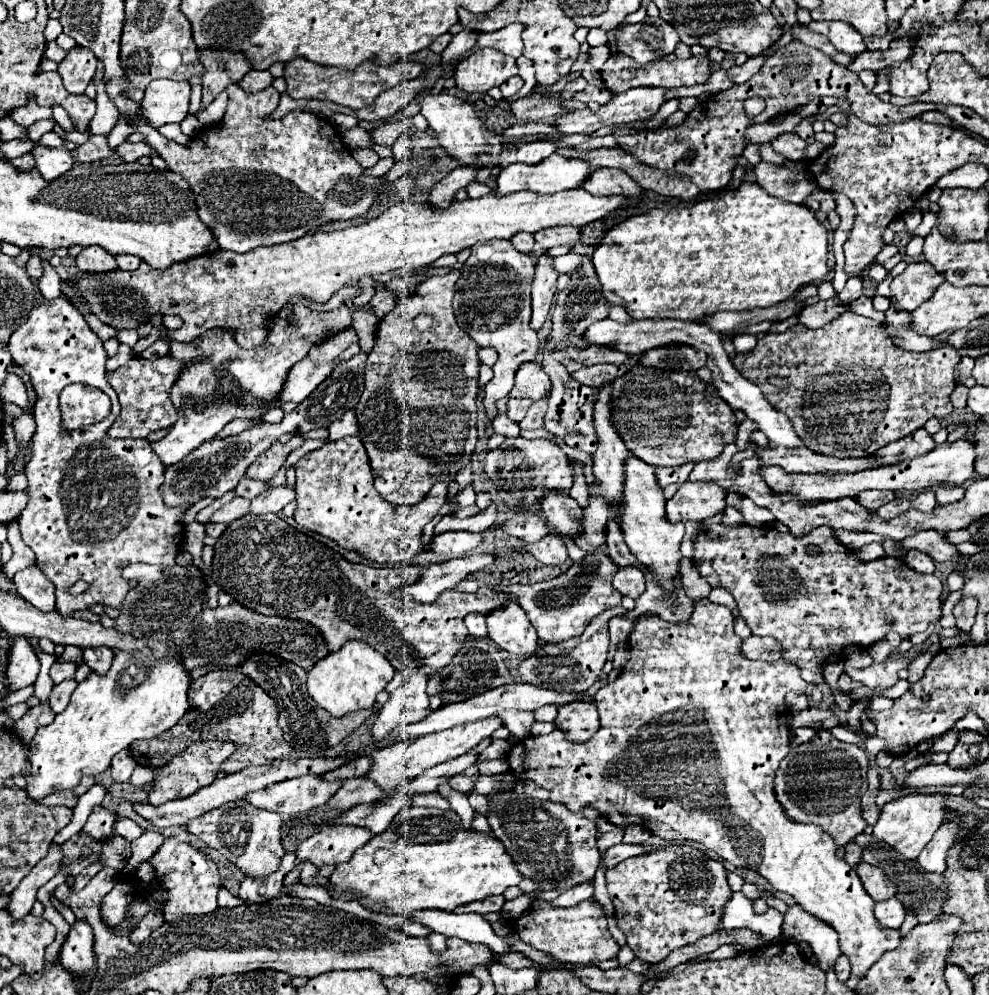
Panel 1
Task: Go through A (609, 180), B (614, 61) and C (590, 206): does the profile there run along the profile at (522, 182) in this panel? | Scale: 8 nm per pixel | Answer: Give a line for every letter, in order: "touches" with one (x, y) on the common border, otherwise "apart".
A: touches (586, 177)
B: apart
C: touches (534, 191)

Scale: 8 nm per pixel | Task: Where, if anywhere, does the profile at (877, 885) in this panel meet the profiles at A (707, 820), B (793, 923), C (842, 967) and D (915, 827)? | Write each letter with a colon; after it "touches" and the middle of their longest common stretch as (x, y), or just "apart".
A: touches (862, 885)
B: apart
C: apart
D: apart

